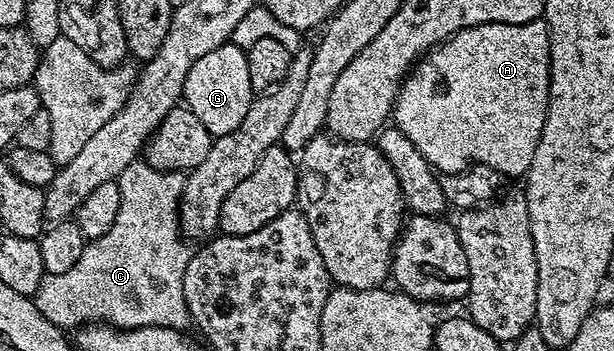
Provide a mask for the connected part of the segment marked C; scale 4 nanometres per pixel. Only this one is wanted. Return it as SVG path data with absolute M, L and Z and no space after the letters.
M144 160L132 162L117 182L121 203L111 232L85 245L75 268L41 281L35 295L40 314L62 328L104 324L118 330L162 326L184 331L191 322L183 296L183 272L191 250L185 247L179 213L185 180L180 170L156 170Z

